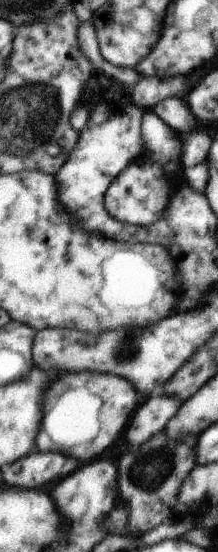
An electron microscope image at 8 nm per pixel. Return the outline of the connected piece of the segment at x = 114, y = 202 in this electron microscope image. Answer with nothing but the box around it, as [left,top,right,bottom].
[103,109,182,226]

